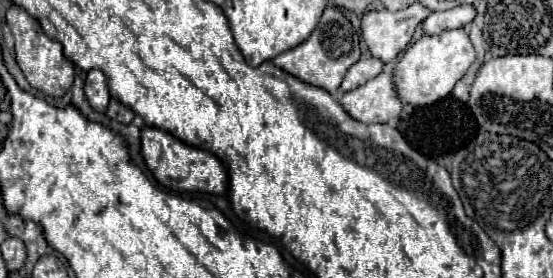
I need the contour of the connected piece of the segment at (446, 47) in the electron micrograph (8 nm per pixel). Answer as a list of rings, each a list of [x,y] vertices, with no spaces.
[[[464,28],[446,30],[440,36],[424,34],[398,58],[392,74],[394,92],[398,94],[402,104],[408,104],[412,108],[434,104],[452,92],[454,84],[466,74],[472,62],[474,62],[474,46]]]

